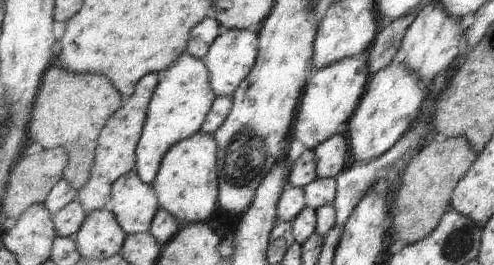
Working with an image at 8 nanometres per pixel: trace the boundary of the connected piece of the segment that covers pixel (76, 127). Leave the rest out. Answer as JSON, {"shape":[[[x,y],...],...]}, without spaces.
{"shape":[[[52,64],[43,76],[28,122],[28,140],[38,142],[44,149],[62,147],[67,150],[69,163],[64,178],[79,192],[90,180],[95,168],[101,130],[123,107],[126,98],[102,73],[76,74],[62,64]]]}

